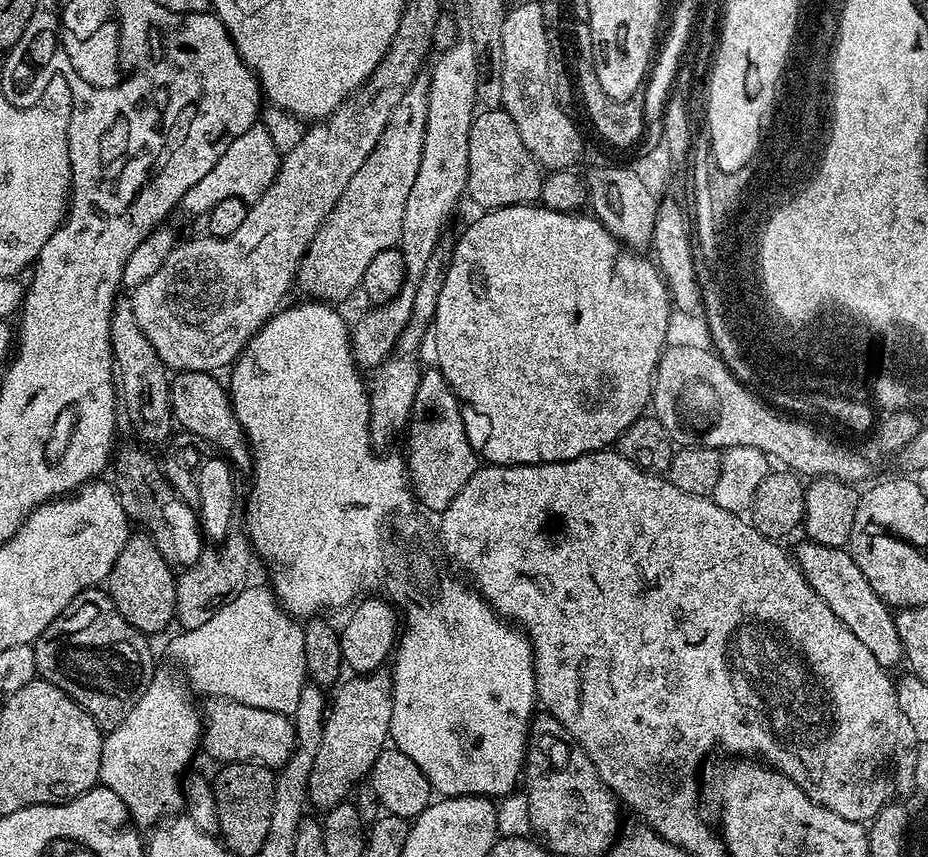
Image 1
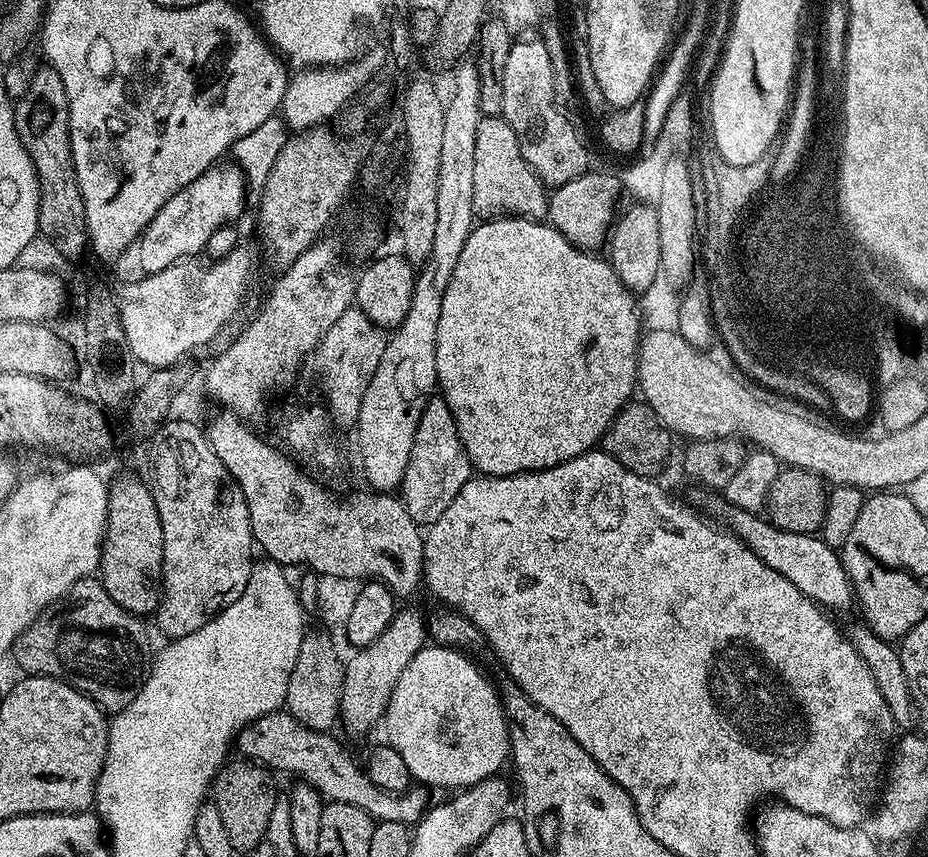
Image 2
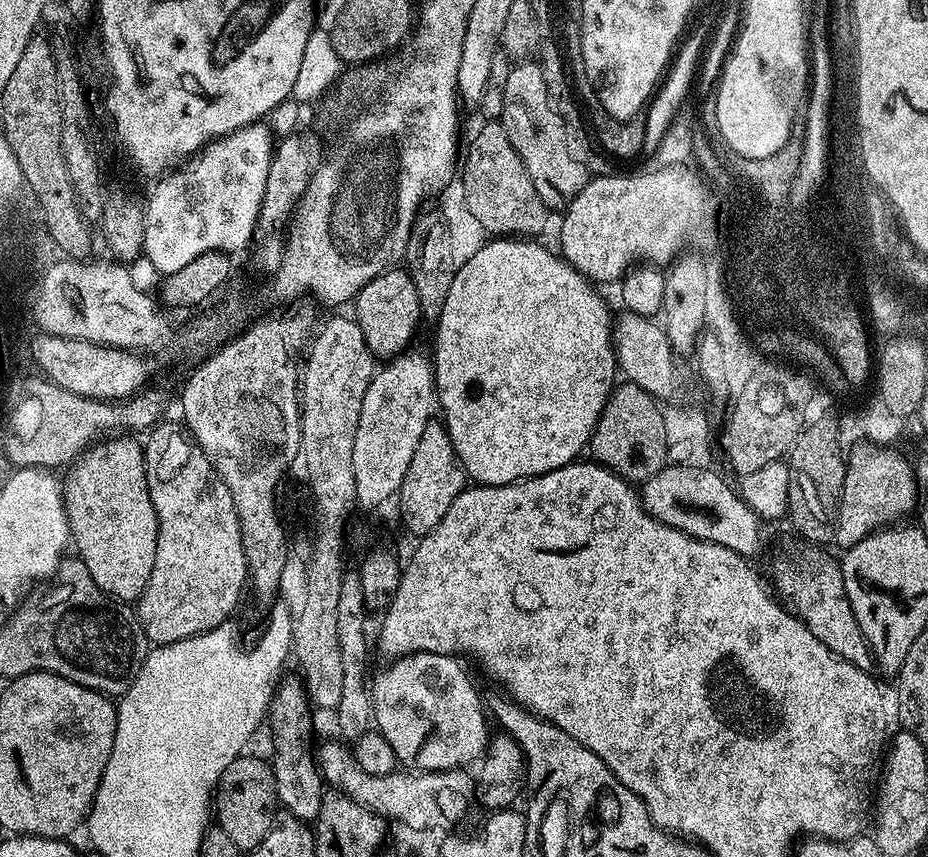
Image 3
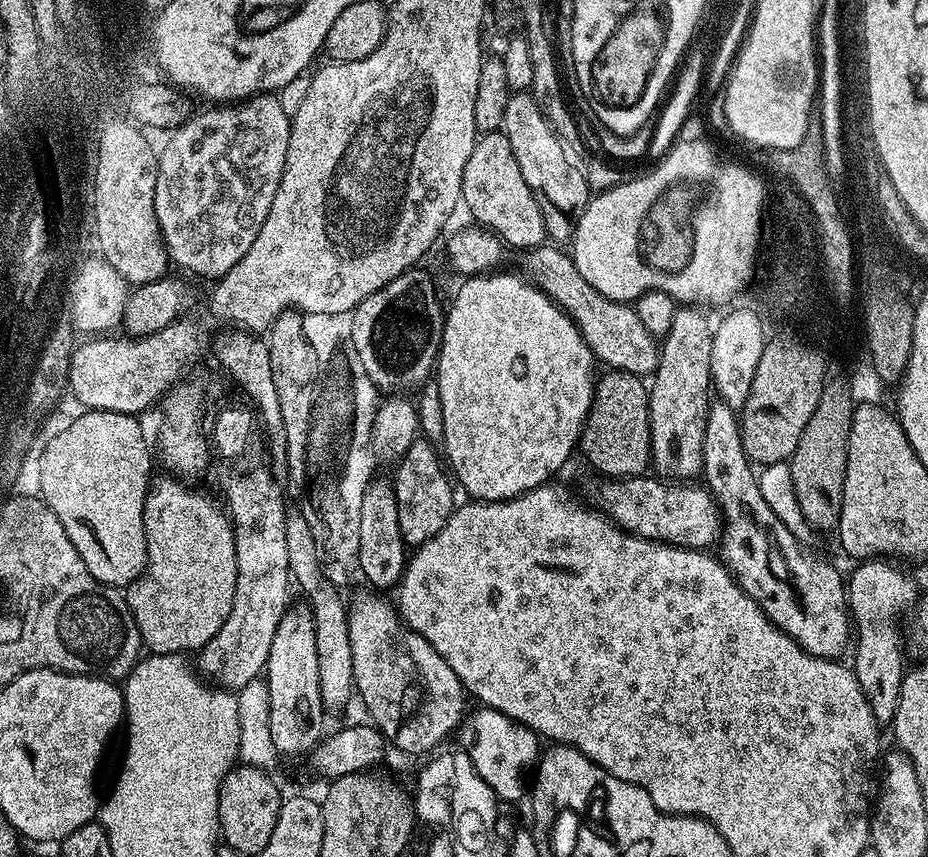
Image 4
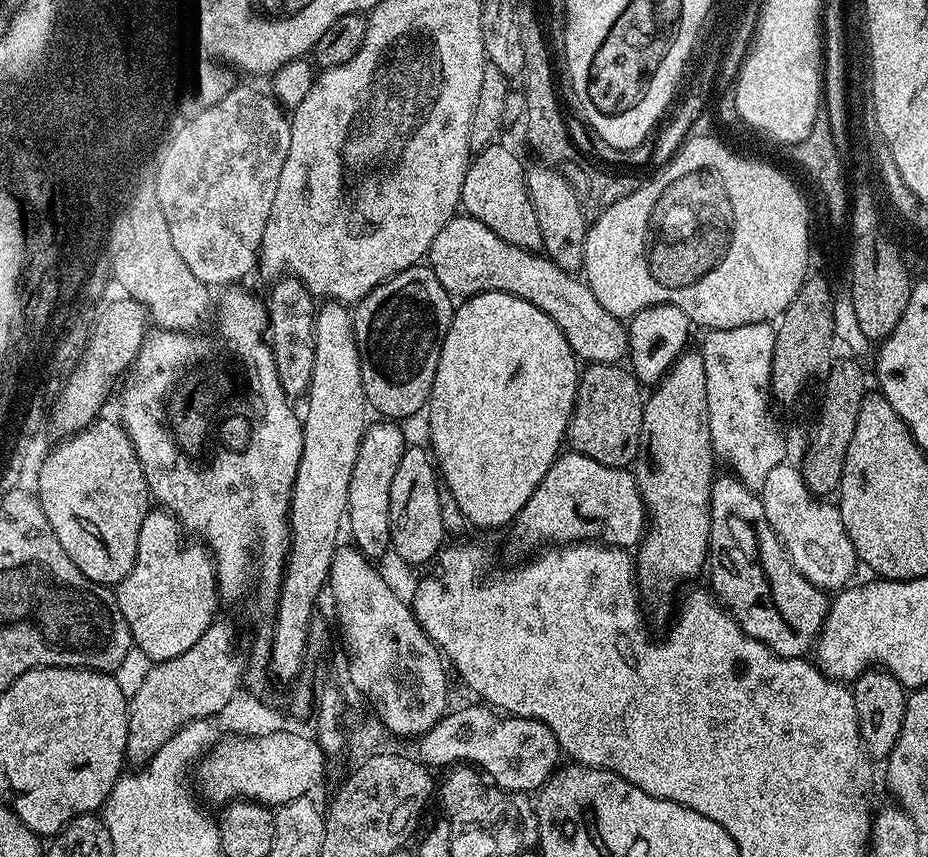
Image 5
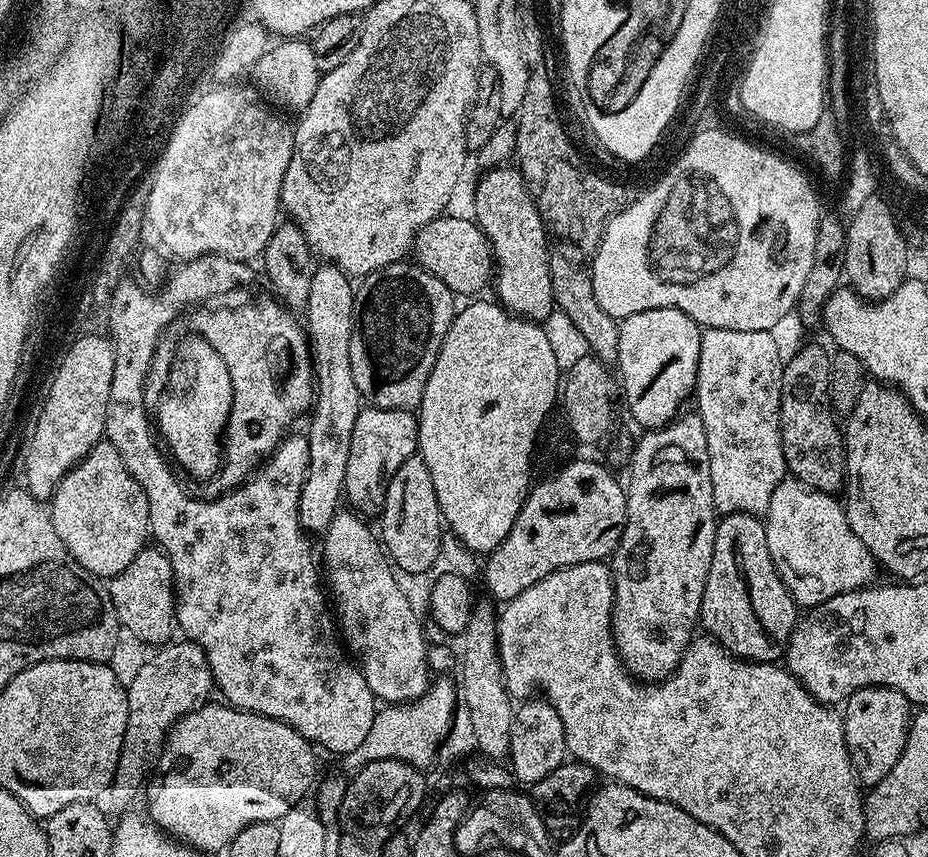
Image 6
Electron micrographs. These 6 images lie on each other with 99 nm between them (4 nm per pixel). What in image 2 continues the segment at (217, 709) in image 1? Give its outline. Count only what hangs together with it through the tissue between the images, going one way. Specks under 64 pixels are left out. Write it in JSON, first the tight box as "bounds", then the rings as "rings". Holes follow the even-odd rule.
{"bounds":[234,710,429,826],"rings":[[[287,710],[271,712],[248,724],[236,737],[234,744],[235,747],[240,747],[241,757],[277,773],[293,772],[303,783],[315,786],[325,801],[358,806],[370,813],[373,821],[402,822],[412,826],[429,811],[429,793],[423,787],[413,786],[399,794],[382,790],[373,782],[362,764],[359,764],[332,734],[307,728]]]}

